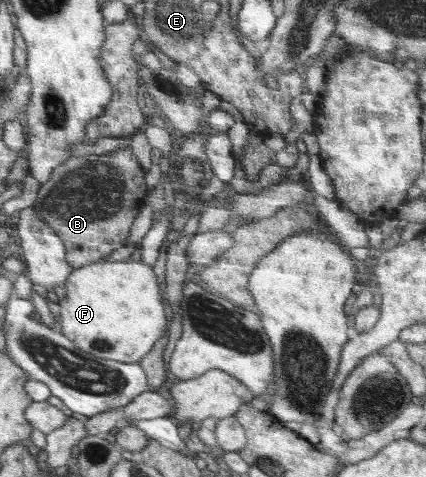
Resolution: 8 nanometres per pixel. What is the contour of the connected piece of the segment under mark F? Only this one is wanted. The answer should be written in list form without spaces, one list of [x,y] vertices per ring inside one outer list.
[[[141,260],[124,262],[94,262],[72,273],[63,285],[66,297],[57,300],[60,305],[61,333],[70,338],[82,351],[94,357],[120,363],[139,362],[151,349],[166,329],[166,313],[158,287],[157,274]]]

